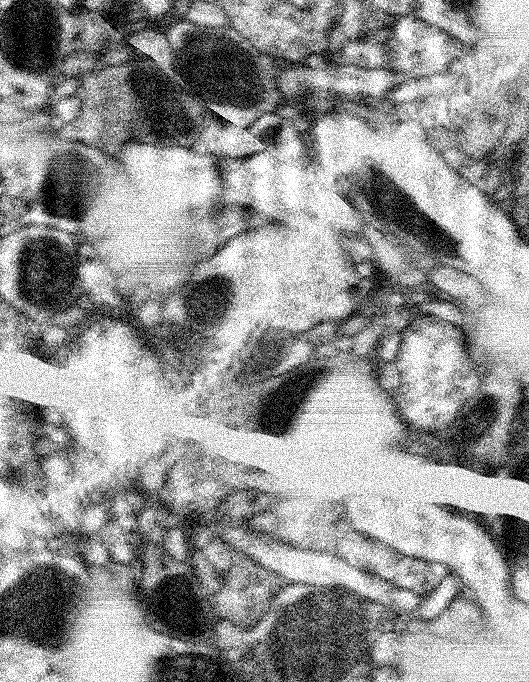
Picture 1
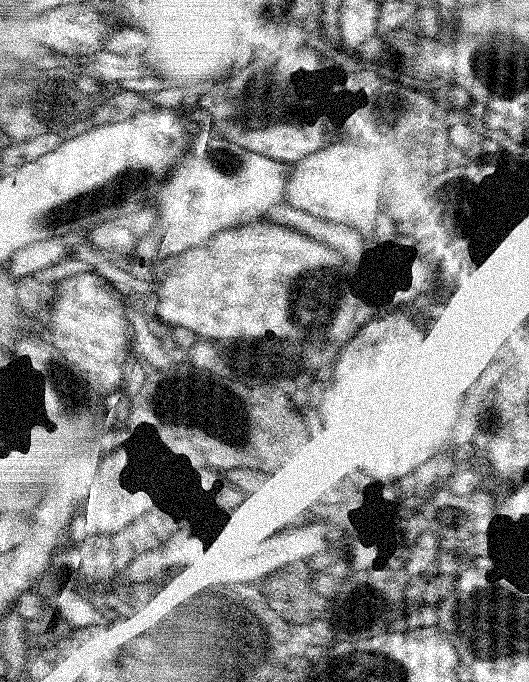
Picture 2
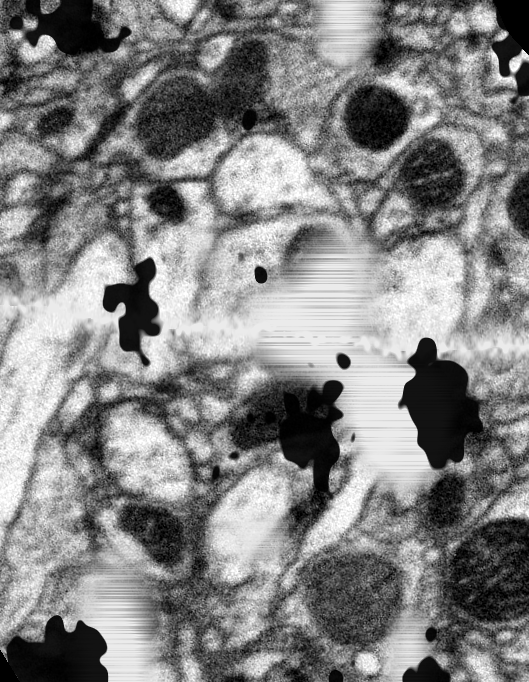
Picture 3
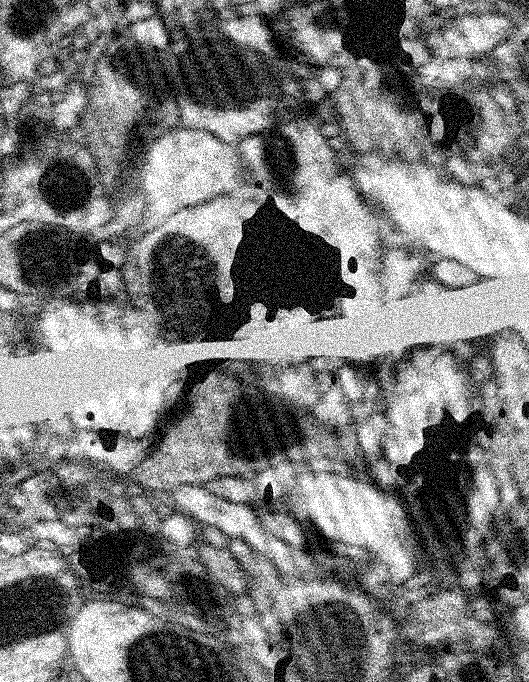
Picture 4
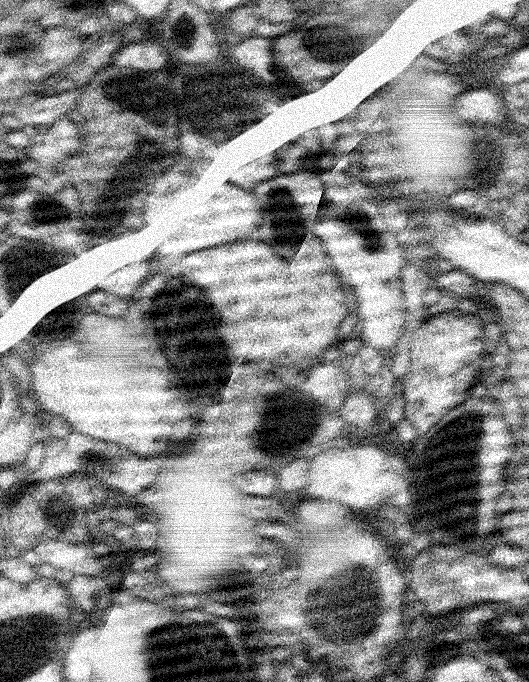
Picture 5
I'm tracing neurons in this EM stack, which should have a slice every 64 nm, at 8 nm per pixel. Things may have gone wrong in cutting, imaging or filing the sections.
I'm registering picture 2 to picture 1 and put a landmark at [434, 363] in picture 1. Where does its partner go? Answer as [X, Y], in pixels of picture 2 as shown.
[95, 324]

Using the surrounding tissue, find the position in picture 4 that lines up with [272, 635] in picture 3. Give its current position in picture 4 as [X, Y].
[408, 642]

